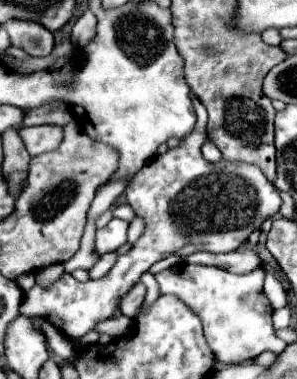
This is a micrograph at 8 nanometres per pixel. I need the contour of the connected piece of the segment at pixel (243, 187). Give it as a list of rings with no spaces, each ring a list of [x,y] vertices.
[[[191,95],[191,99],[197,113],[195,131],[183,139],[177,149],[169,149],[165,155],[147,161],[125,191],[127,203],[145,221],[143,235],[137,243],[133,243],[129,253],[121,255],[113,269],[99,281],[89,279],[87,283],[79,283],[75,277],[65,273],[49,289],[35,285],[25,293],[21,315],[43,317],[61,329],[71,341],[79,341],[83,335],[93,331],[97,323],[115,315],[121,299],[153,263],[169,255],[183,257],[197,251],[235,251],[255,229],[261,229],[261,223],[267,217],[273,217],[279,211],[281,197],[259,167],[241,161],[207,163],[203,159],[201,146],[207,137],[208,113],[197,95]]]

